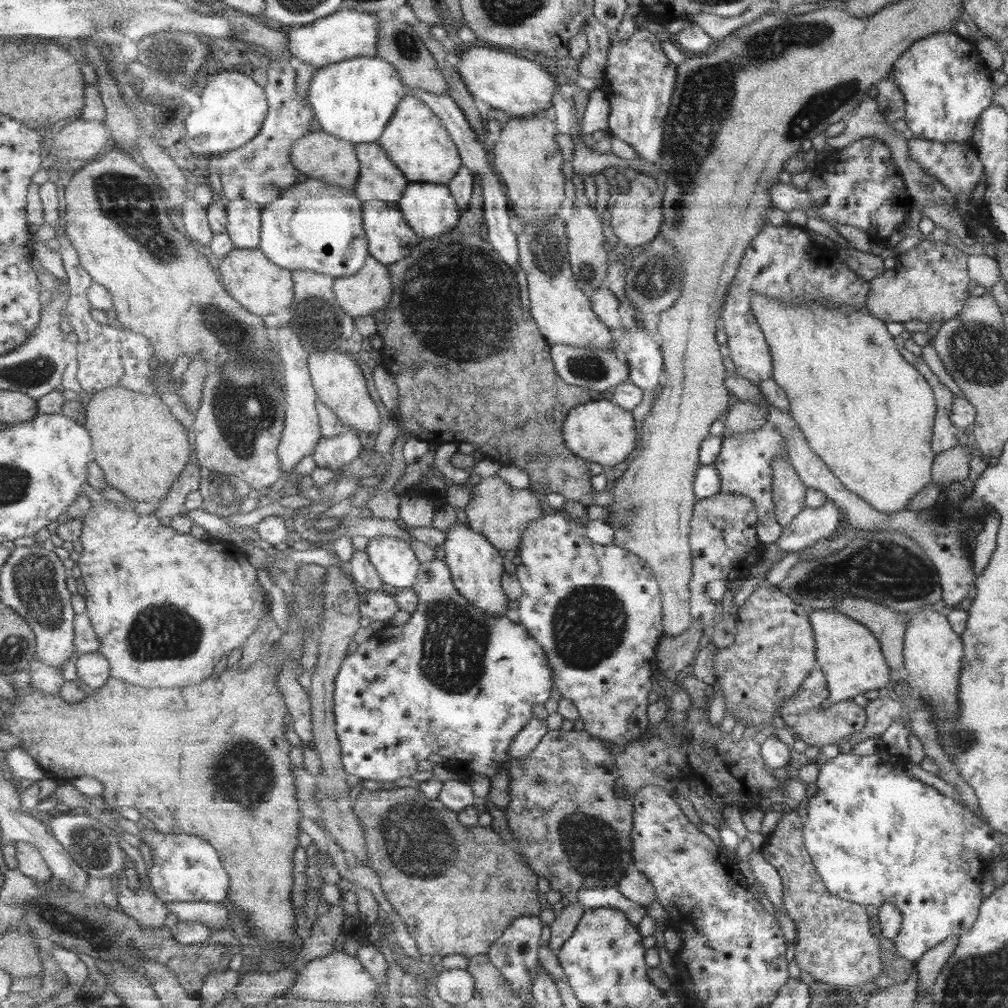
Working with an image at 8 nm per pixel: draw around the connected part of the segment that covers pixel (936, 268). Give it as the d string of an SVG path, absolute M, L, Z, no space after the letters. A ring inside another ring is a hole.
M922 241L912 250L900 253L895 266L870 281L866 311L883 323L921 320L944 323L956 318L969 297L967 254L946 243Z

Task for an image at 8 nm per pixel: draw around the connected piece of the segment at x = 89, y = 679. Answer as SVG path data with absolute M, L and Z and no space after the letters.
M97 651L78 657L77 672L79 680L85 687L97 691L112 677L112 666L103 652Z

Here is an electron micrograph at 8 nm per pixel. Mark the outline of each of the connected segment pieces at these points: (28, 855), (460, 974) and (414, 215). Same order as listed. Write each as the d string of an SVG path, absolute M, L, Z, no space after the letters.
M16 842L21 872L36 882L53 881L56 877L43 852L32 842Z
M440 969L437 979L439 996L454 1006L468 1004L476 997L477 980L467 969Z
M411 182L397 205L423 239L450 232L463 215L451 188L441 183Z

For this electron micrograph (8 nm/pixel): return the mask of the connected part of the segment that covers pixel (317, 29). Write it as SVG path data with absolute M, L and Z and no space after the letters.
M342 8L326 18L291 30L290 49L292 58L310 62L319 69L347 61L356 57L378 57L378 46L381 44L382 19L370 13L358 12L354 9Z

